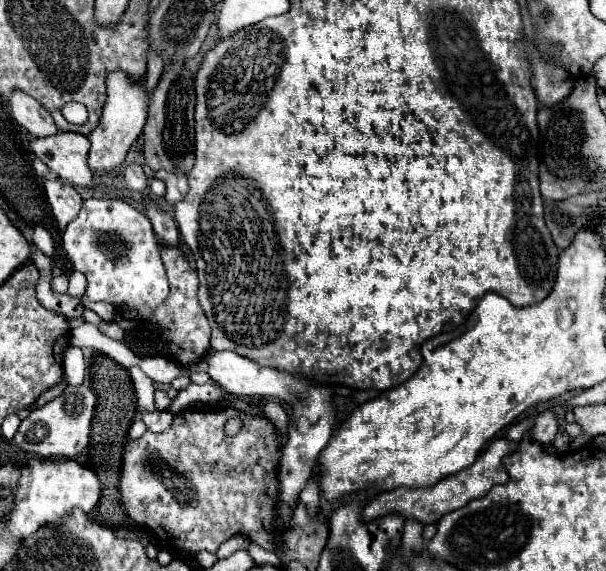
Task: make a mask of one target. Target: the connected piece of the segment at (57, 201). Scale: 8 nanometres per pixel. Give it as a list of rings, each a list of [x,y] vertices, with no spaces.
[[[61,178],[47,180],[45,182],[45,192],[47,192],[49,204],[51,204],[53,216],[55,216],[57,224],[59,224],[59,228],[63,230],[67,226],[67,222],[77,218],[77,214],[79,214],[79,210],[83,206],[83,200],[77,194],[75,186],[63,182]]]

